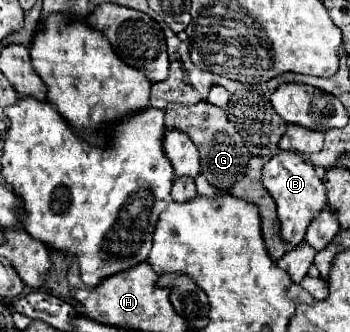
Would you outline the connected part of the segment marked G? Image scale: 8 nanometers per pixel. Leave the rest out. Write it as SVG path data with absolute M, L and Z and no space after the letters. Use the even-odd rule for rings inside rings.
M207 100L197 102L193 106L173 102L165 108L165 126L169 130L179 128L191 136L201 154L201 172L205 174L211 186L217 186L219 190L231 190L237 180L245 178L247 162L251 160L251 150L245 144L243 134L229 122L221 106L209 104Z

